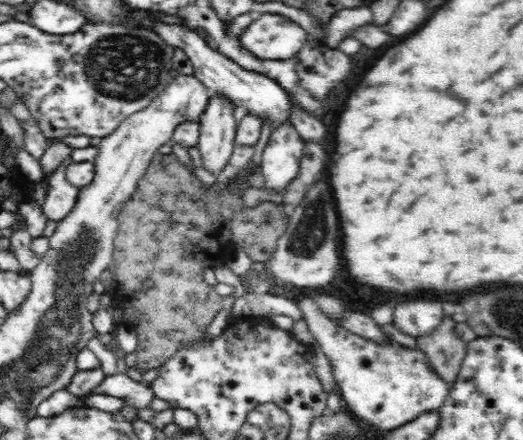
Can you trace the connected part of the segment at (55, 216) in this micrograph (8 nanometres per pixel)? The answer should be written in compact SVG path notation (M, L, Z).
M63 161L48 179L47 196L41 202L44 215L57 225L60 225L71 211L74 211L78 199L79 188L66 181L65 171L71 161Z

